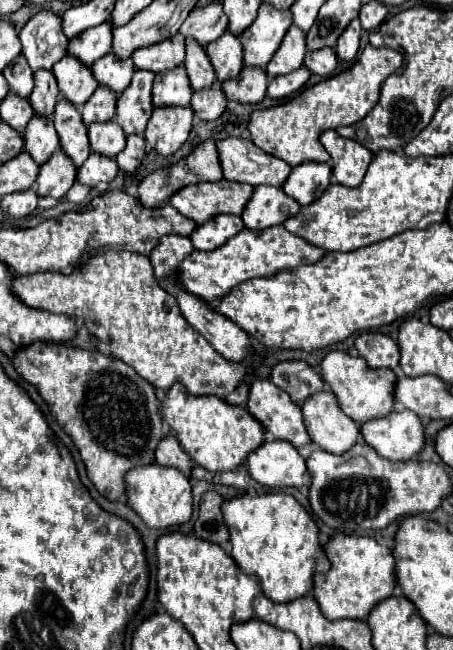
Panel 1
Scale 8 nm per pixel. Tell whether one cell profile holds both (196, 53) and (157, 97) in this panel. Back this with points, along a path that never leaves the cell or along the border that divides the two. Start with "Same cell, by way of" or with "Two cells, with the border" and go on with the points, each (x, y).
Two cells, with the border (183, 64), (185, 66), (185, 69), (187, 70), (187, 75), (190, 84), (192, 85), (193, 91)

